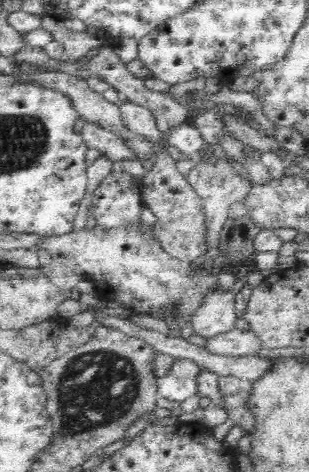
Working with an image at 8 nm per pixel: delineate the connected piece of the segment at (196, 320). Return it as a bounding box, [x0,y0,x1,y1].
[191,288,238,340]

